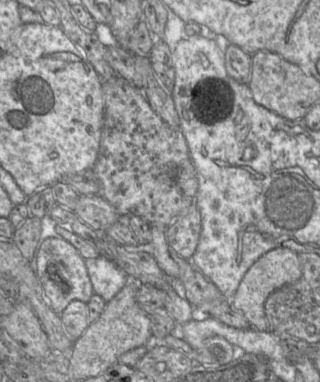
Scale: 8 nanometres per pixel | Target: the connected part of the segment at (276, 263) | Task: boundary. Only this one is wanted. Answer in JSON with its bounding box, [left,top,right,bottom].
[231,248,302,331]

